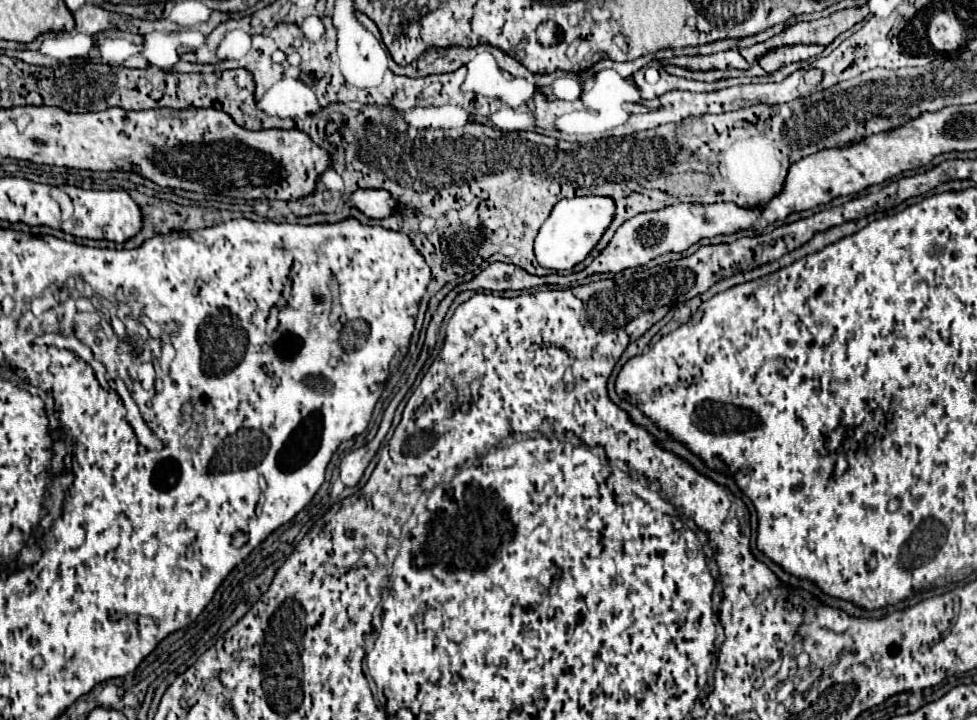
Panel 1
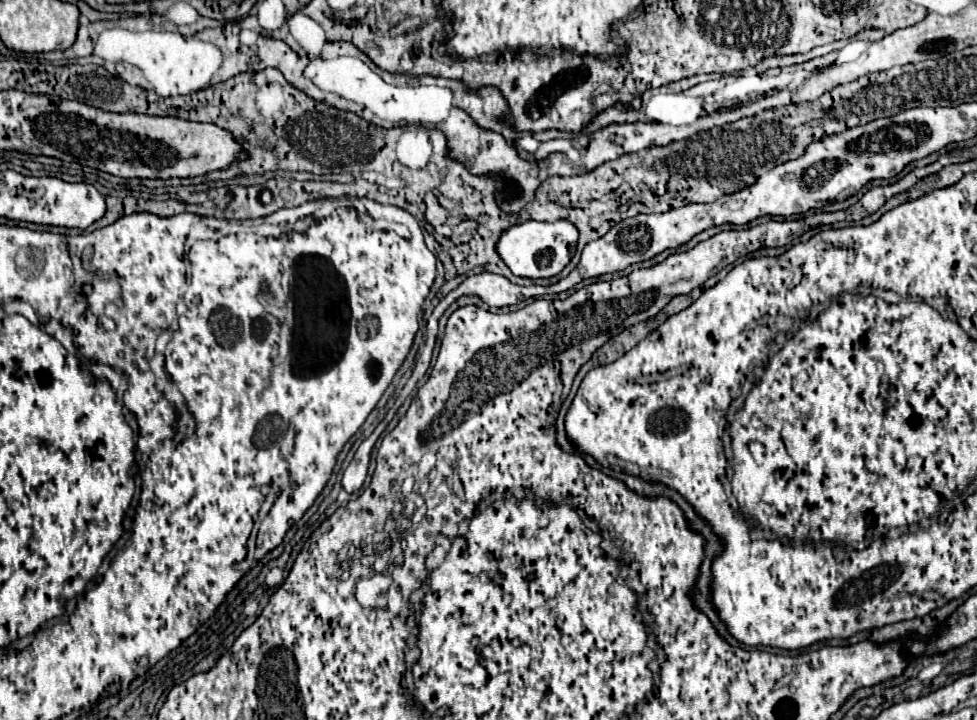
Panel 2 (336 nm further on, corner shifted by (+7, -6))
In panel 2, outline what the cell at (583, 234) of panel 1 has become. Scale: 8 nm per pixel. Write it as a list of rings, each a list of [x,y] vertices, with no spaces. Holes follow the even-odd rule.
[[[530,219],[506,229],[506,233],[502,233],[502,237],[498,239],[496,251],[514,275],[540,279],[558,275],[570,263],[576,249],[576,241],[578,241],[578,229],[570,221],[560,219],[554,223],[542,223]]]

